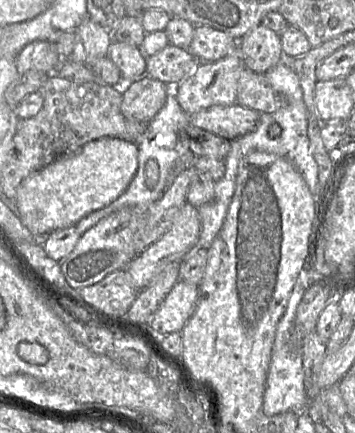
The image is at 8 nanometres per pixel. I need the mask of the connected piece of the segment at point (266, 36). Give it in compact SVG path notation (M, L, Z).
M262 23L238 41L245 68L265 74L284 60L280 35Z

